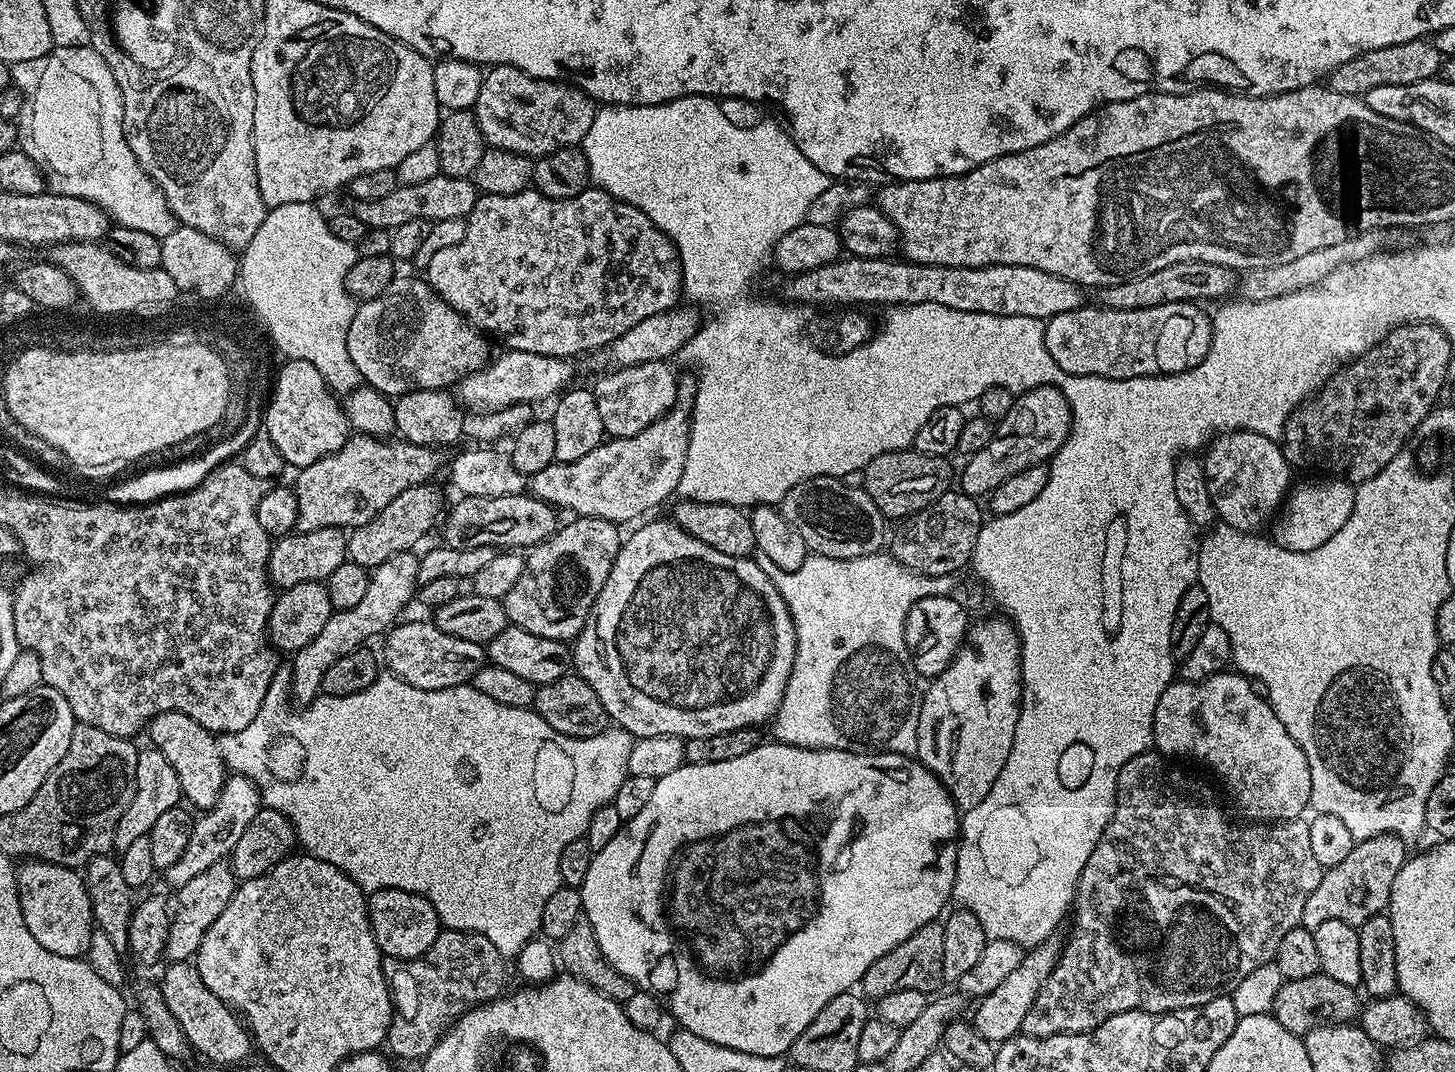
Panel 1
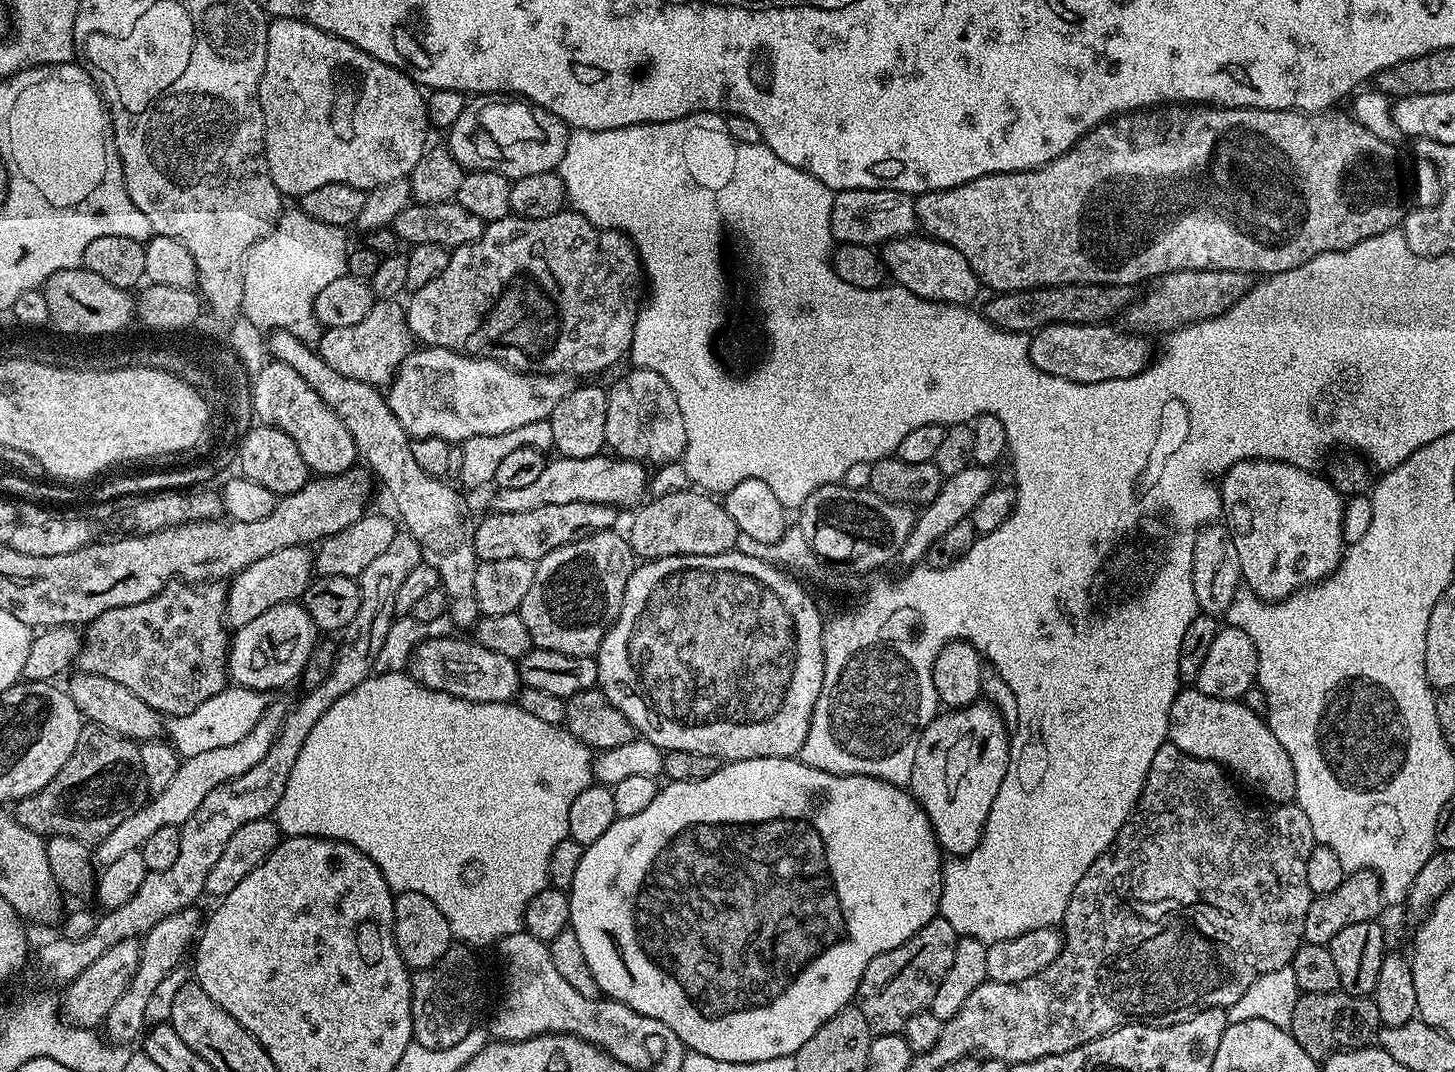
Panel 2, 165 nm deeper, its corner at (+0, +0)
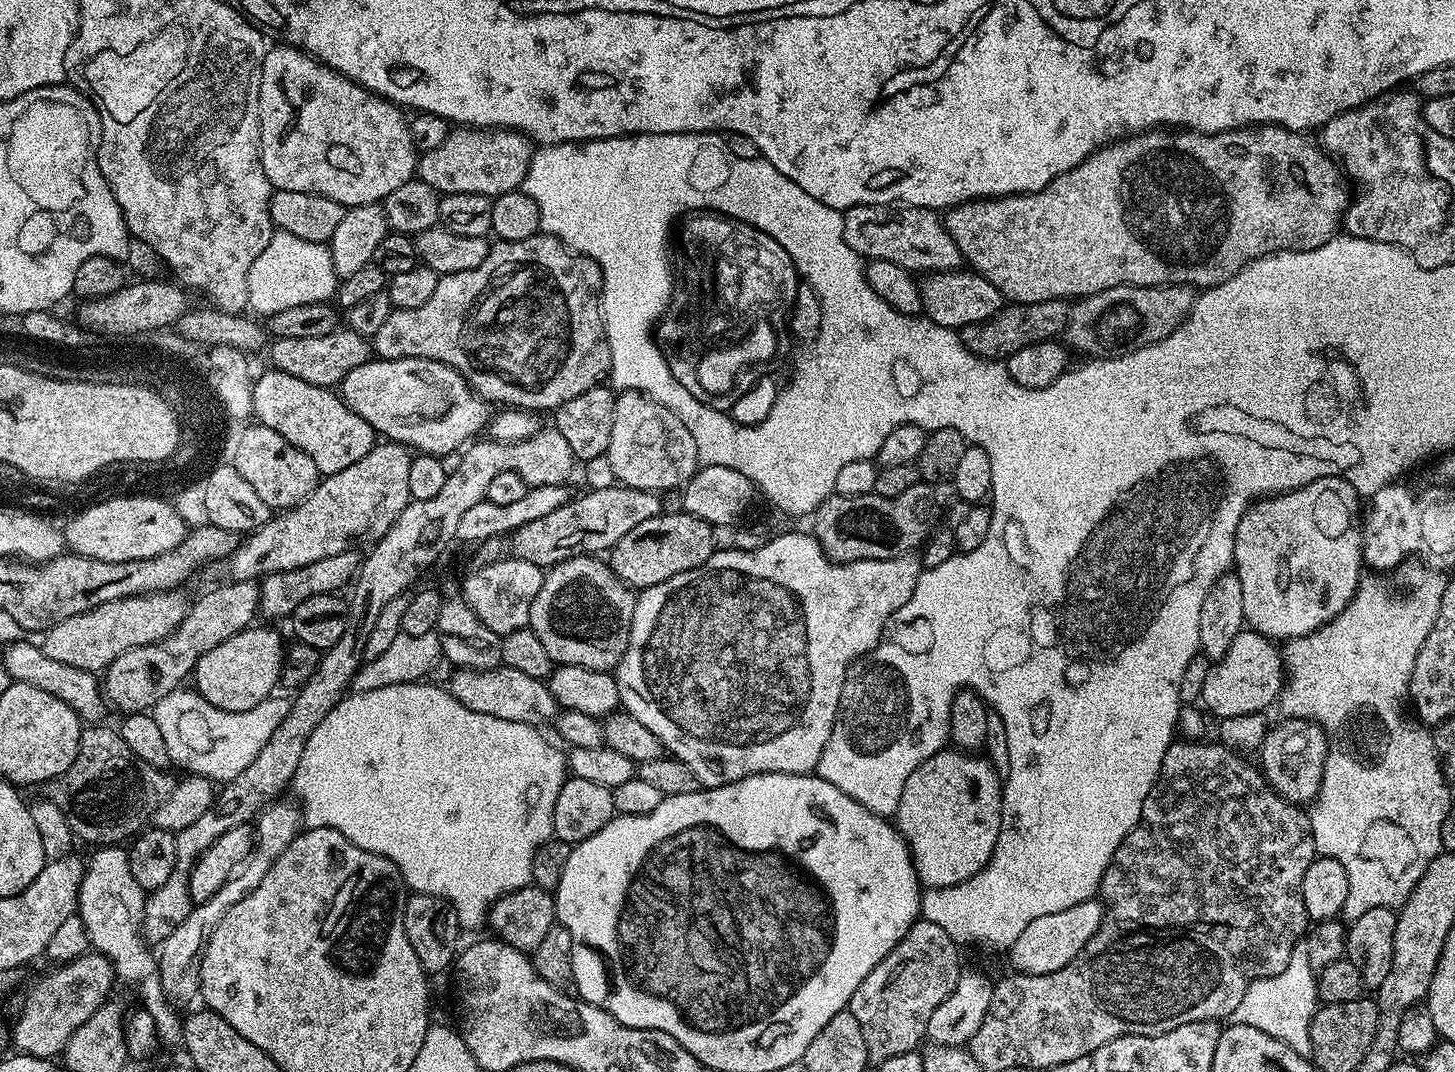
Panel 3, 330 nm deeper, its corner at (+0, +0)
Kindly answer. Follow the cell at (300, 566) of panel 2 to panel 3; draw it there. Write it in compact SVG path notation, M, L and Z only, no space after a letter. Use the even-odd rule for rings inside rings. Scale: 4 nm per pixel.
M232 580L227 583L210 589L205 596L200 596L197 600L195 597L189 603L186 618L182 618L179 626L166 638L153 644L131 648L118 654L118 658L114 658L114 662L102 676L102 695L111 707L113 704L120 714L148 712L155 709L156 704L162 702L162 698L166 698L166 694L181 687L185 683L183 680L187 676L189 679L195 673L196 663L200 661L202 654L206 654L206 650L214 650L214 646L226 642L226 638L238 634L243 628L249 627L253 623L252 618L257 617L260 606L259 583L256 580Z

